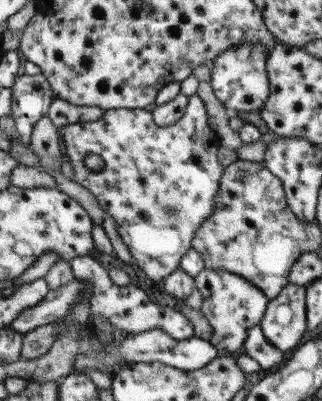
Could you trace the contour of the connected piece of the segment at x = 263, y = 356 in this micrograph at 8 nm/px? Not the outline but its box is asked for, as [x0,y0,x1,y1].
[242,325,285,370]

